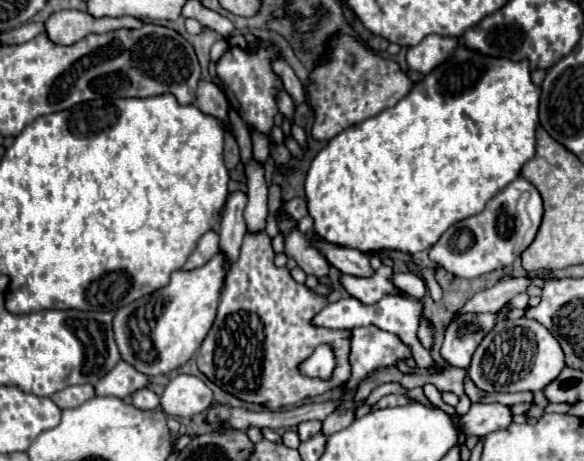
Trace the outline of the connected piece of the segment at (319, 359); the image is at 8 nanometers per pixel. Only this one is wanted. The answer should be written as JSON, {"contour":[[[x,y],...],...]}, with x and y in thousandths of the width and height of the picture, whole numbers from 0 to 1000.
{"contour":[[[557,746],[543,751],[536,772],[529,772],[529,781],[522,781],[522,790],[515,790],[515,807],[533,820],[563,820],[570,798],[574,798],[574,772],[570,772],[567,755]]]}

